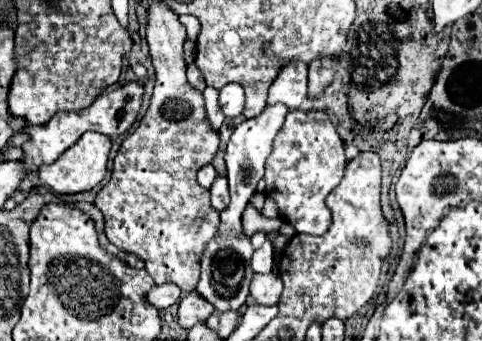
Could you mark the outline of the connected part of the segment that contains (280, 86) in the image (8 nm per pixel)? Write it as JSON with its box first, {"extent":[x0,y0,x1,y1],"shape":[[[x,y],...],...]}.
{"extent":[268,61,308,109],"shape":[[[302,61],[286,63],[270,85],[268,103],[284,103],[290,109],[300,109],[308,97],[308,65]]]}

